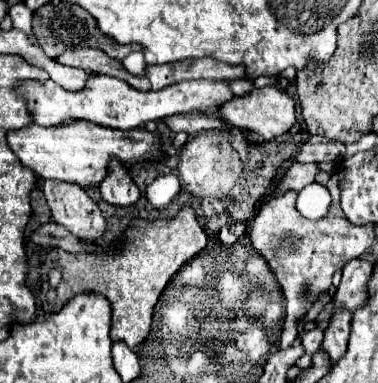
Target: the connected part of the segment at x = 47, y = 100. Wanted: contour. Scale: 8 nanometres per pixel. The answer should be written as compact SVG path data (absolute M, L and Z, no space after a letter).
M91 76L85 82L83 90L69 92L59 88L55 82L47 80L45 84L37 82L25 82L21 86L21 92L25 94L27 106L33 114L35 124L39 126L61 126L75 120L87 120L93 124L101 124L107 128L117 130L131 130L139 128L147 122L159 122L171 114L179 112L219 112L223 104L235 98L235 94L229 88L229 82L215 82L215 80L185 80L181 84L173 84L163 90L149 90L139 92L125 84L123 80L117 80L113 76Z

